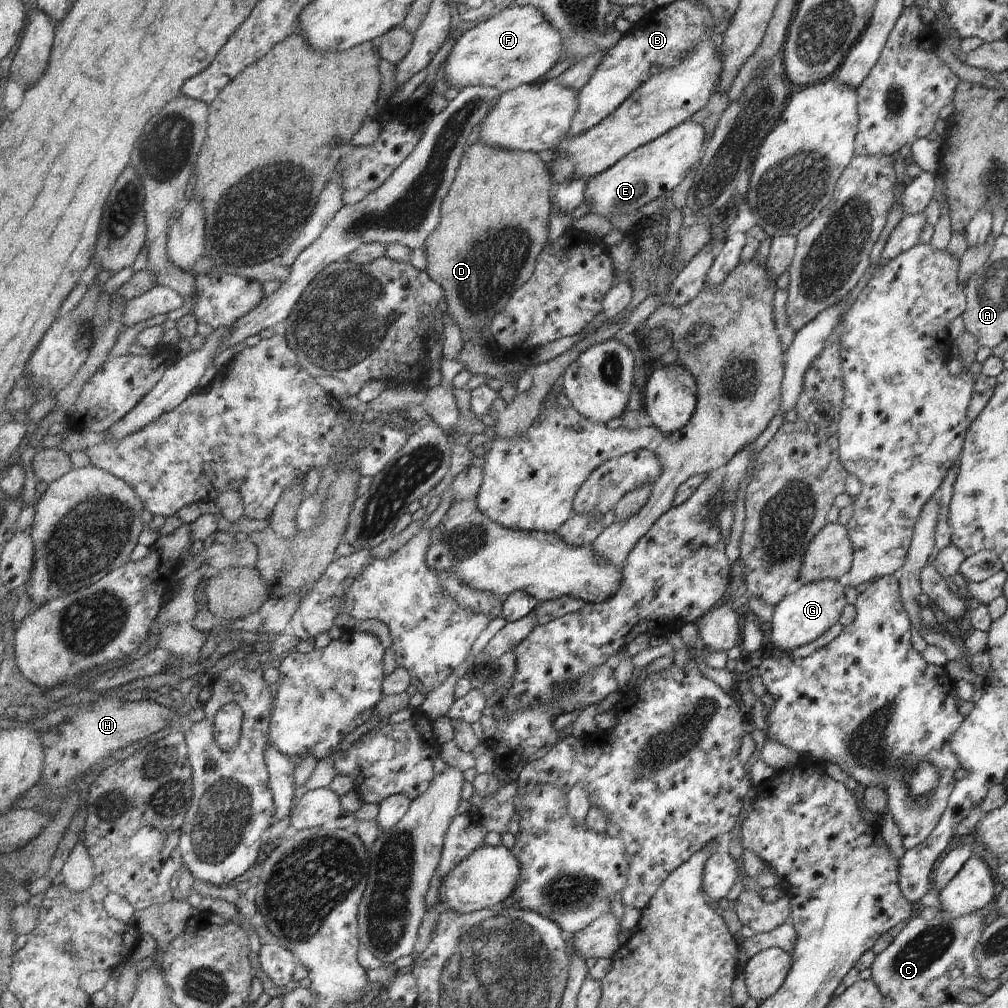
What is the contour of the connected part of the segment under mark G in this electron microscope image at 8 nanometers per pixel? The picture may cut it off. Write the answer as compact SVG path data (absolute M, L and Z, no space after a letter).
M824 579L802 585L793 594L785 596L773 608L771 629L765 634L766 642L781 652L790 652L819 638L839 621L846 606L843 590L838 580Z

